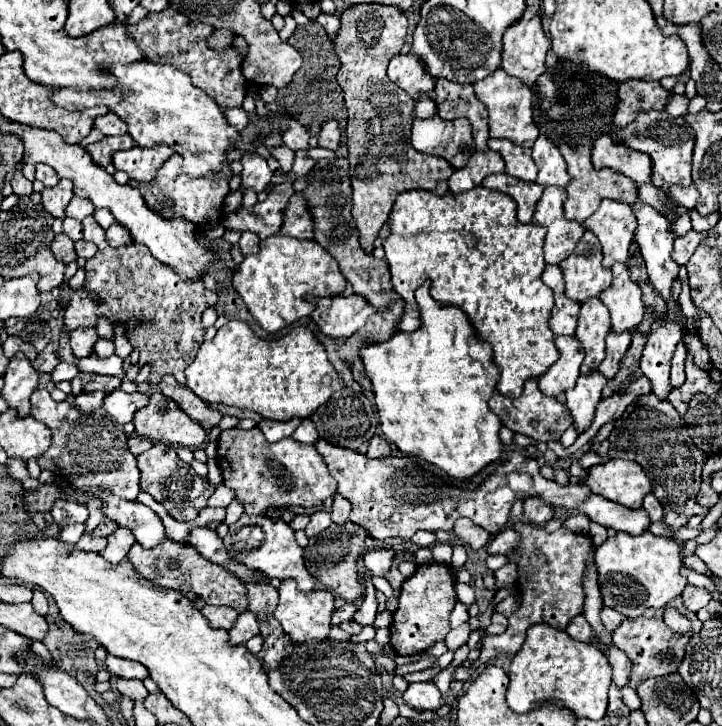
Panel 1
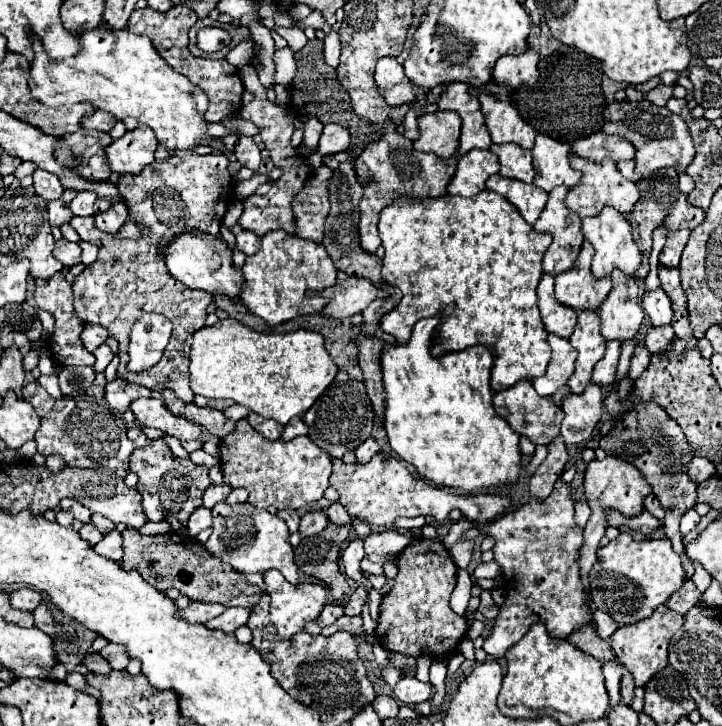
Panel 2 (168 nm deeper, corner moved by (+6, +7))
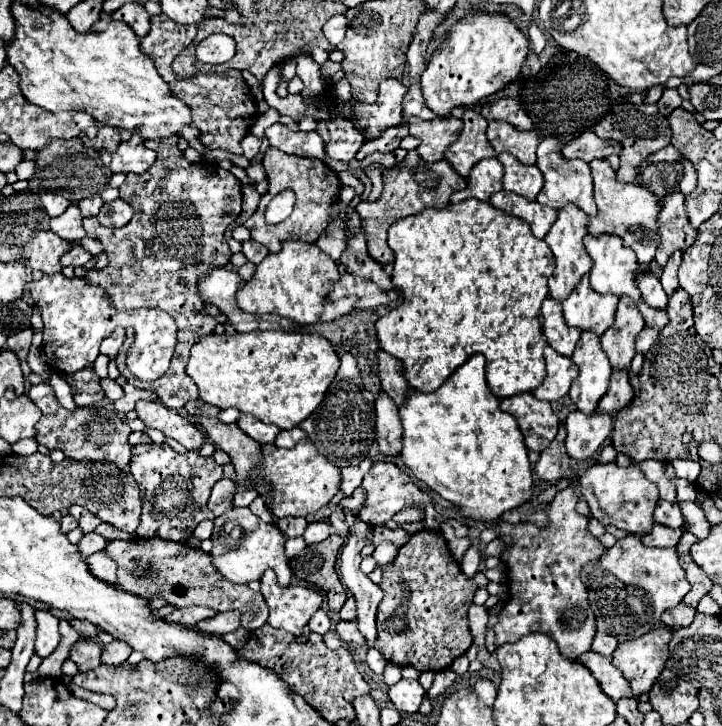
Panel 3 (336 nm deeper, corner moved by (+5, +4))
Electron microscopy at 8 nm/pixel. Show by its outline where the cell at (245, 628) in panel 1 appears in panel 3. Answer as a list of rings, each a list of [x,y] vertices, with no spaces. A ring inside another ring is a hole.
[[[231,610],[231,612],[223,612],[223,614],[215,614],[213,618],[207,618],[203,622],[197,624],[197,630],[203,634],[215,634],[215,636],[223,636],[229,632],[235,632],[239,628],[239,612]]]

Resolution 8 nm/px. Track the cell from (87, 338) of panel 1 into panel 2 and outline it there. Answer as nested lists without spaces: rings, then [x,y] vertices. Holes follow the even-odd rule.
[[[84,325],[84,329],[82,329],[82,345],[92,353],[94,351],[94,347],[98,347],[98,345],[102,345],[104,341],[108,339],[108,331],[104,329],[104,327],[100,327],[100,325]]]

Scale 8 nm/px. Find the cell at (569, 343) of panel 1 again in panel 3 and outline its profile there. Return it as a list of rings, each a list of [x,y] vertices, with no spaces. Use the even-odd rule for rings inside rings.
[[[551,346],[545,348],[545,360],[547,360],[547,376],[543,384],[533,392],[533,396],[539,400],[553,402],[569,392],[569,386],[577,376],[577,366],[573,364],[571,358],[557,354]]]

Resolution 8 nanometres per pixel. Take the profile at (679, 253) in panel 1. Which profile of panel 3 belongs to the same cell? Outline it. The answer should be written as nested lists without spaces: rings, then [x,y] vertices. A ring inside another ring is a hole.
[[[675,252],[675,254],[671,256],[671,260],[667,262],[667,266],[663,268],[663,274],[661,274],[661,284],[663,284],[663,288],[665,288],[665,292],[667,292],[669,296],[679,288],[679,282],[677,282],[679,264],[681,264],[681,254]]]

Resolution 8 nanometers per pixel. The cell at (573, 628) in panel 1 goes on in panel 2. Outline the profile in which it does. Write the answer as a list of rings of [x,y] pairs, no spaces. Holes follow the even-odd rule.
[[[586,625],[586,627],[580,627],[578,631],[574,631],[574,635],[570,635],[568,641],[572,645],[576,645],[578,649],[582,649],[584,653],[596,657],[596,659],[602,659],[602,661],[614,659],[614,653],[610,649],[610,643],[608,641],[602,641],[598,637],[598,633],[594,631],[592,625]]]

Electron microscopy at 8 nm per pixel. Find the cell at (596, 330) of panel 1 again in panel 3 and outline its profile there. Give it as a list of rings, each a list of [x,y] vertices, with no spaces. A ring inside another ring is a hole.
[[[583,332],[581,340],[575,348],[573,362],[579,368],[579,376],[573,380],[569,396],[577,410],[583,414],[593,414],[599,398],[607,392],[611,378],[611,364],[607,362],[607,354],[603,354],[599,346],[599,336],[593,332]]]

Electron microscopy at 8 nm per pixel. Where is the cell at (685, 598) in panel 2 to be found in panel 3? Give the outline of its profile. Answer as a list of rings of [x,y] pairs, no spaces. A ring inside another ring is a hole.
[[[681,602],[679,606],[675,606],[675,608],[671,608],[671,610],[667,610],[663,614],[661,624],[667,626],[667,628],[671,628],[671,630],[685,628],[685,626],[689,626],[693,622],[693,616],[695,616],[695,610],[691,610],[691,606],[687,606],[687,604]]]

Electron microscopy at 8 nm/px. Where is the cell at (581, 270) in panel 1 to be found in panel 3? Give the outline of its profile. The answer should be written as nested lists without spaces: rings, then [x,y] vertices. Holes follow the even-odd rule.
[[[585,276],[571,292],[571,296],[563,300],[563,316],[567,326],[589,330],[601,336],[613,326],[617,302],[619,300],[615,300],[611,294],[597,294],[589,286],[589,276]]]

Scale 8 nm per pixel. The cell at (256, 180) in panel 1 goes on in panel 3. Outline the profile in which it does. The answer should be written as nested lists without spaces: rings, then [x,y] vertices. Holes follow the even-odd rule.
[[[247,134],[247,136],[243,138],[243,142],[241,142],[241,148],[243,148],[245,156],[247,156],[249,160],[253,160],[253,158],[259,154],[259,148],[261,148],[261,140],[259,140],[257,136],[253,136],[253,134]]]

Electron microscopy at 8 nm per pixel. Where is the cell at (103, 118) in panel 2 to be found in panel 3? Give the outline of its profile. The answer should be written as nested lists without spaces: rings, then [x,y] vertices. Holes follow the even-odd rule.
[[[99,126],[99,134],[95,138],[87,138],[85,134],[81,134],[79,138],[85,146],[91,146],[95,150],[107,150],[107,152],[113,152],[121,142],[117,128],[111,126]]]

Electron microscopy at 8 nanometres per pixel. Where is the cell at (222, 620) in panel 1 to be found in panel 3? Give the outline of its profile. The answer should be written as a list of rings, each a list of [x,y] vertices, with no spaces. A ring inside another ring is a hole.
[[[191,606],[191,608],[173,610],[173,614],[169,614],[165,620],[167,620],[167,622],[181,624],[181,626],[187,626],[187,628],[193,628],[197,622],[201,622],[201,620],[205,620],[205,618],[211,618],[211,616],[215,616],[215,614],[217,614],[217,612],[211,610],[211,608]]]

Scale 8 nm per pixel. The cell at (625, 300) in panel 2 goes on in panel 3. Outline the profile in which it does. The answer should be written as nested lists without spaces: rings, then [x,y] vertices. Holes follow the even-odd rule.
[[[621,298],[615,314],[615,326],[601,336],[601,348],[613,370],[629,370],[635,356],[635,336],[645,328],[643,316],[631,298]]]

